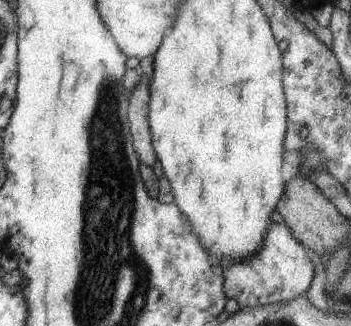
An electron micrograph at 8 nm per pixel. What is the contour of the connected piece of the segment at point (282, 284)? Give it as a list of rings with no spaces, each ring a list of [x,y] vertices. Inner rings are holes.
[[[273,221],[258,253],[241,261],[226,262],[223,270],[223,288],[228,299],[234,299],[240,307],[268,305],[296,299],[306,294],[314,278],[314,268],[307,254],[308,249],[292,237],[284,223]]]

